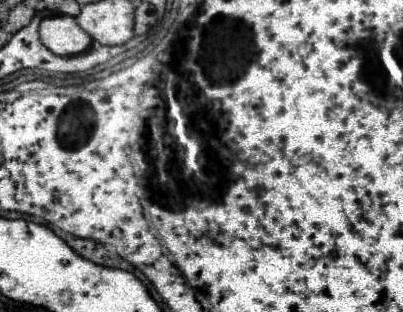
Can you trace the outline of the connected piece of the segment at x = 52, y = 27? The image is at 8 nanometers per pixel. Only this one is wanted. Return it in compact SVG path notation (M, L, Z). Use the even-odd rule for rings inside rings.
M55 15L41 21L41 41L57 55L75 55L91 45L91 35L69 15Z

